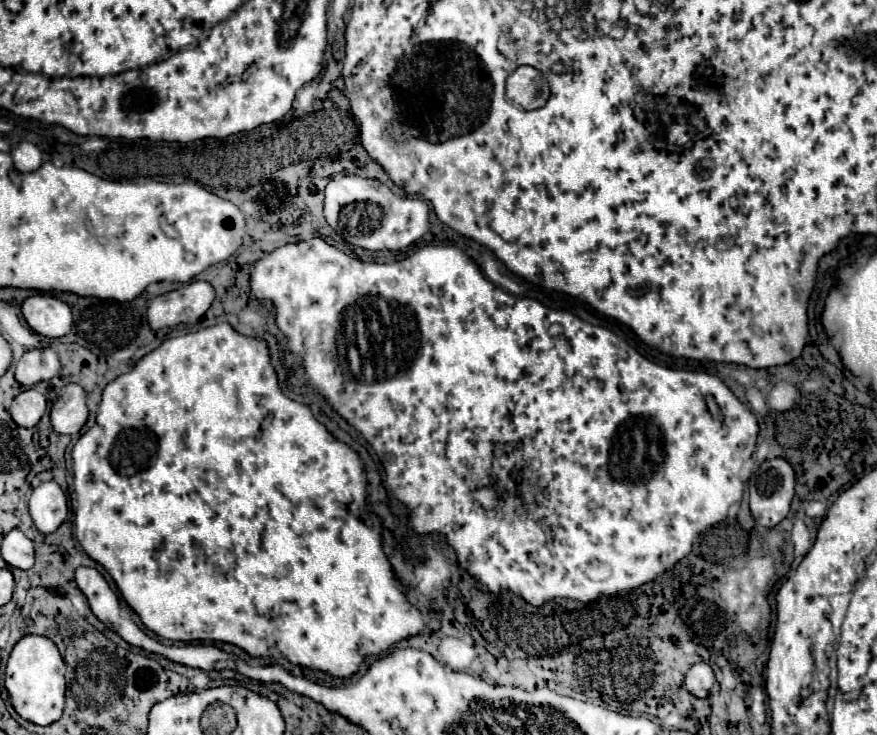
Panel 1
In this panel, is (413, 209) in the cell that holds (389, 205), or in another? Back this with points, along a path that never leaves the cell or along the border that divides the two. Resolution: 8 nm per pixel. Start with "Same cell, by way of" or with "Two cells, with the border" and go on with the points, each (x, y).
Same cell, by way of (402, 210)

